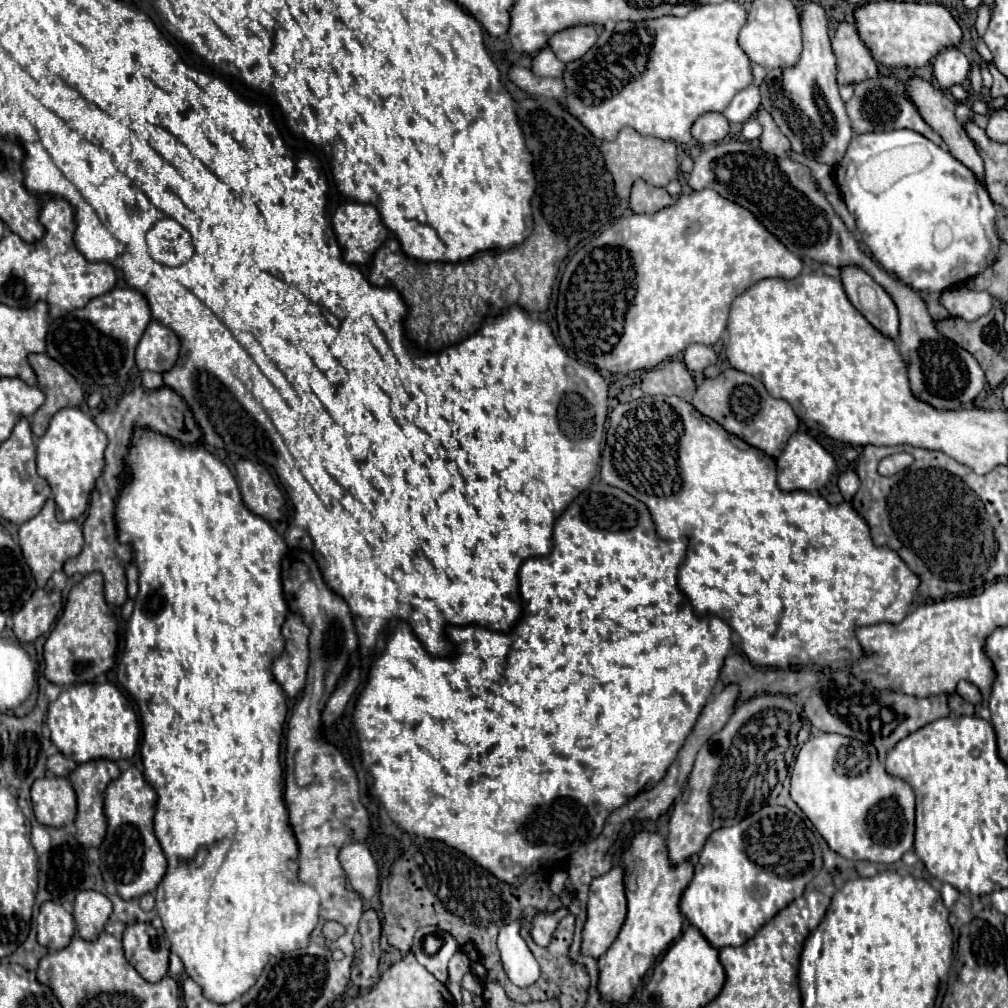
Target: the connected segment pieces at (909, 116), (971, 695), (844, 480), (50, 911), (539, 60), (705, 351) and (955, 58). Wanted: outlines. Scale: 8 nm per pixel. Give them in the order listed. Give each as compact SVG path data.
M877 76L877 78L871 78L871 80L865 80L865 82L855 84L855 94L847 102L847 116L851 120L851 128L857 134L863 134L863 132L881 132L881 130L889 130L889 128L891 130L893 128L909 128L909 130L915 130L915 132L923 134L925 138L929 138L935 144L941 144L943 142L941 136L935 134L925 124L925 120L919 116L919 112L915 110L915 106L907 100L903 84L897 82L895 78Z
M965 680L957 684L957 694L959 694L963 700L971 702L971 704L979 704L979 702L981 702L981 692L979 692L979 688L973 686L973 684L969 684L969 682L965 682Z
M847 470L847 472L843 472L841 476L839 476L839 490L841 490L841 494L843 494L843 498L847 500L847 502L851 502L851 498L855 496L855 492L857 492L857 488L859 488L859 478L857 478L857 474L853 472L853 470Z
M43 902L37 916L37 942L51 950L65 948L75 932L75 920L61 904Z
M549 48L539 50L533 58L533 64L531 64L531 72L535 72L535 76L553 76L553 78L557 78L563 72L563 68L565 68L565 64Z
M691 344L685 350L685 364L691 372L701 372L707 366L717 364L717 354L711 346L705 344Z
M945 48L937 54L937 66L933 62L933 72L941 88L961 84L967 78L967 56L959 48Z

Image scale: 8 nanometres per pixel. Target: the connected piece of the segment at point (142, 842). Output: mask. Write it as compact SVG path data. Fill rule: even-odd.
M131 766L117 780L107 786L105 792L105 816L107 816L107 836L99 846L101 852L101 876L107 886L115 886L121 898L139 898L145 892L153 892L161 878L165 876L167 860L153 834L157 794L147 784L141 770Z

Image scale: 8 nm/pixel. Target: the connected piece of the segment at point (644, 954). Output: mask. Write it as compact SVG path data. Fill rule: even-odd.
M637 832L621 854L625 870L625 896L627 896L627 918L621 926L617 940L601 958L599 966L599 992L609 1002L627 1002L649 966L681 936L683 914L679 910L679 898L693 878L695 866L691 860L681 864L669 862L667 838L657 832Z

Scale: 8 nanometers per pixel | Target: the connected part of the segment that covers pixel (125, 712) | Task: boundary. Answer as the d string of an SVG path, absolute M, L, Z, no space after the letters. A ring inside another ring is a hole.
M111 682L73 684L65 688L59 698L49 704L47 726L59 752L71 756L75 762L133 758L139 746L137 714L123 692Z

